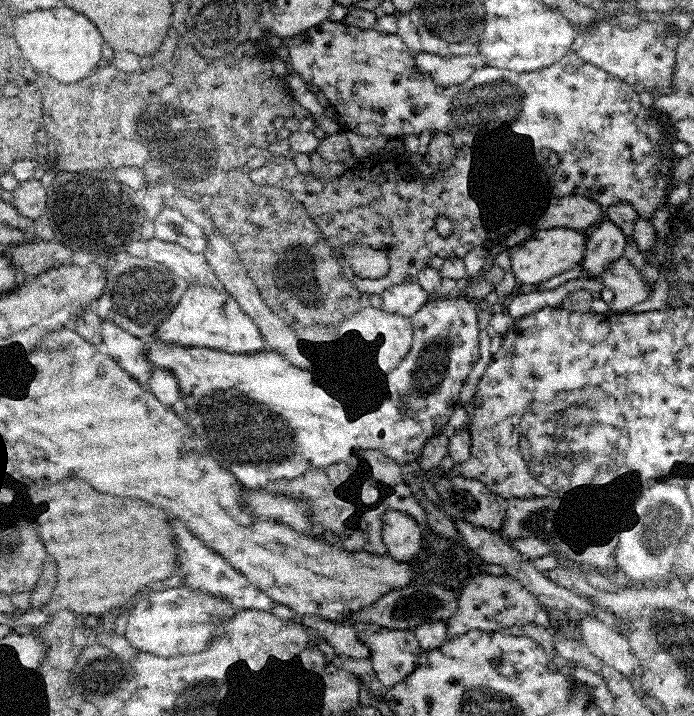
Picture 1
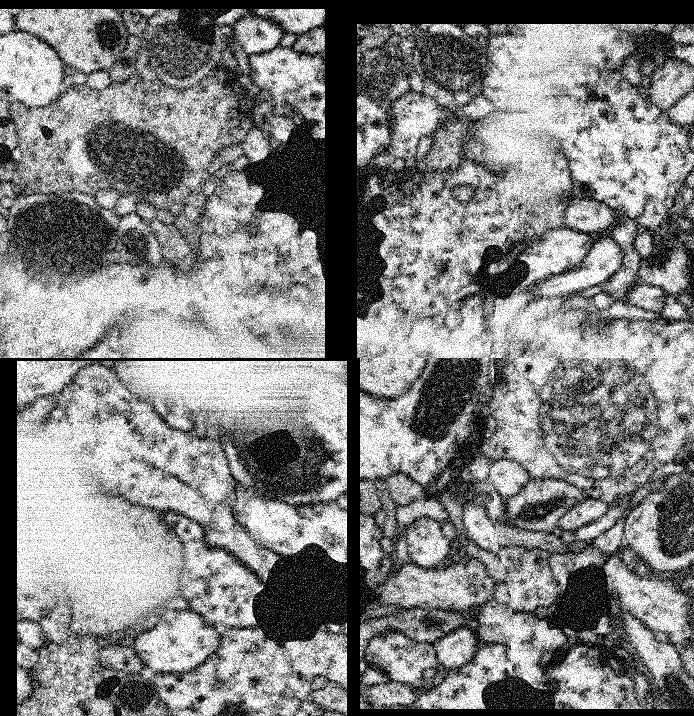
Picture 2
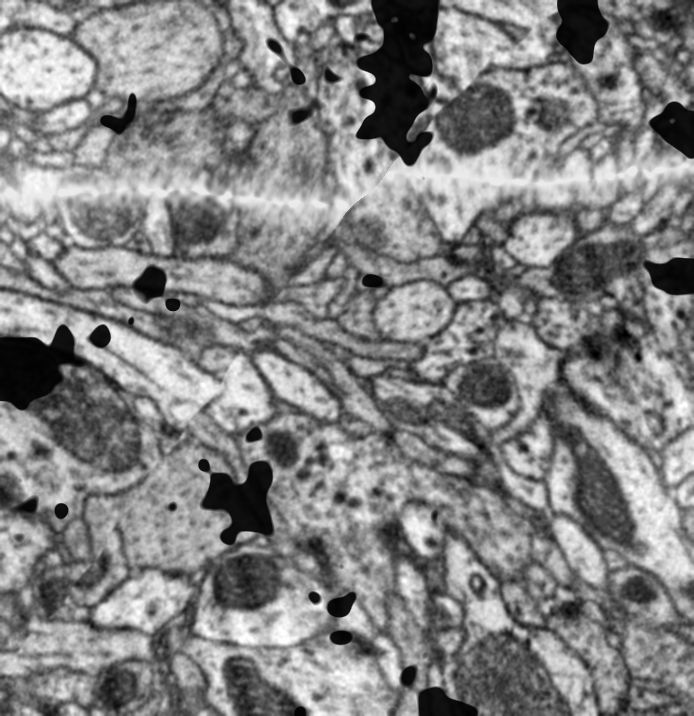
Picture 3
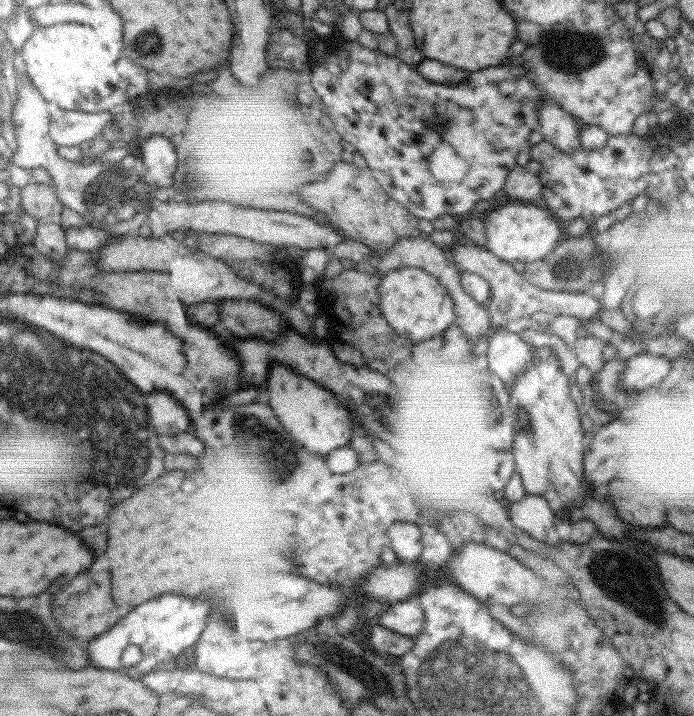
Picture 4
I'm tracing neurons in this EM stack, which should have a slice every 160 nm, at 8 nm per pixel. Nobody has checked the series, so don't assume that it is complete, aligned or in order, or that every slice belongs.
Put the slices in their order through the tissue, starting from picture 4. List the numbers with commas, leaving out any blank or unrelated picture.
4, 3, 1, 2

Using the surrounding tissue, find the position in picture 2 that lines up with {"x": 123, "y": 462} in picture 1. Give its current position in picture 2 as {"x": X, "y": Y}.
{"x": 150, "y": 484}

